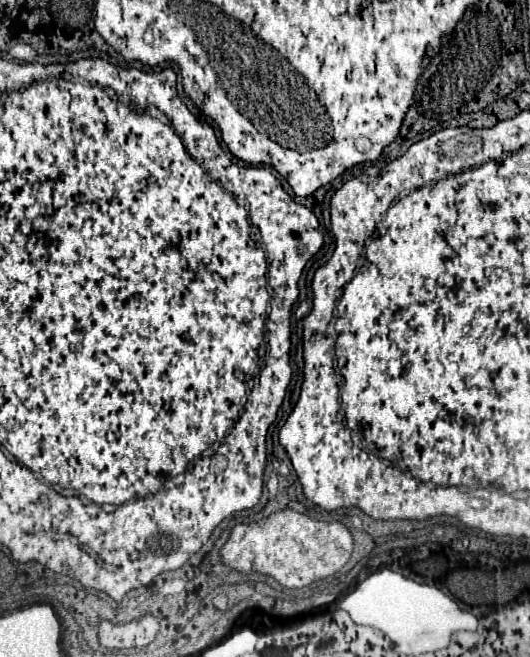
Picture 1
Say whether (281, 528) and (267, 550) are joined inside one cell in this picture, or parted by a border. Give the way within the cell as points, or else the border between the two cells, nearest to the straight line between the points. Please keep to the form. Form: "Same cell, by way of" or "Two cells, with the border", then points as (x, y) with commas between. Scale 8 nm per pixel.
Same cell, by way of (270, 539)

